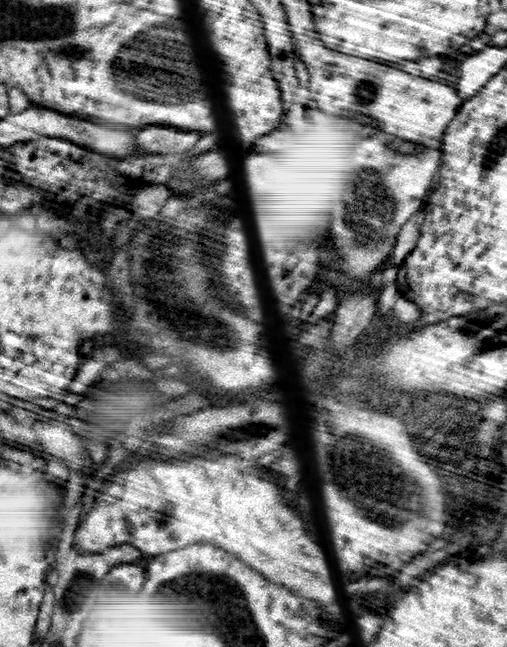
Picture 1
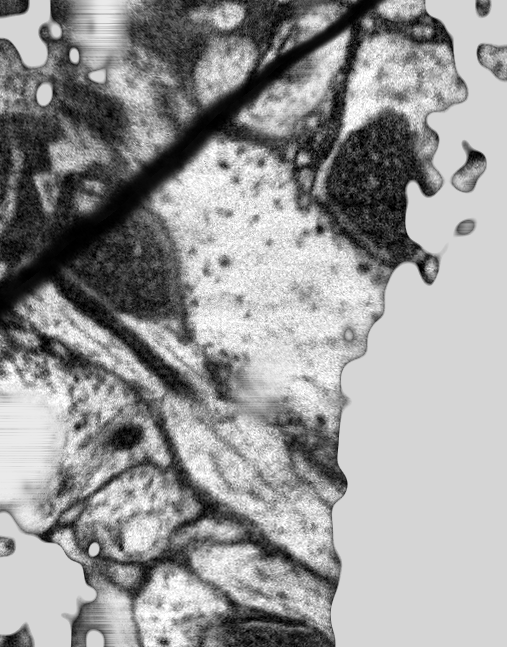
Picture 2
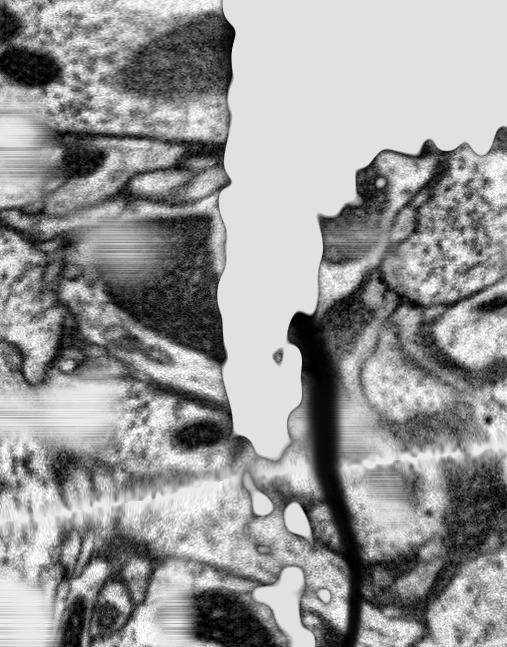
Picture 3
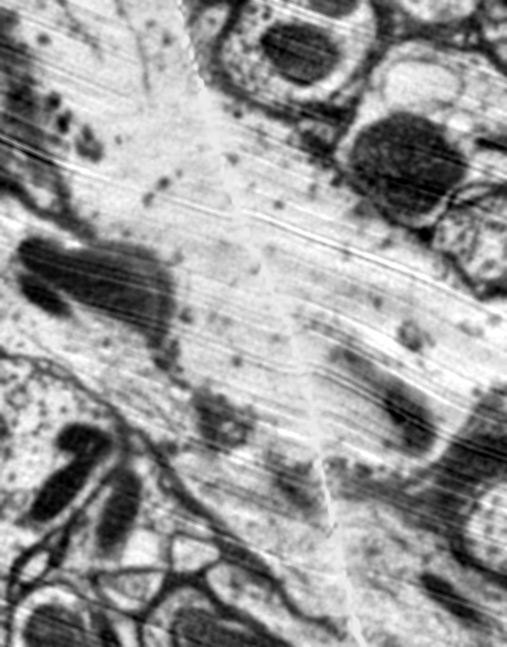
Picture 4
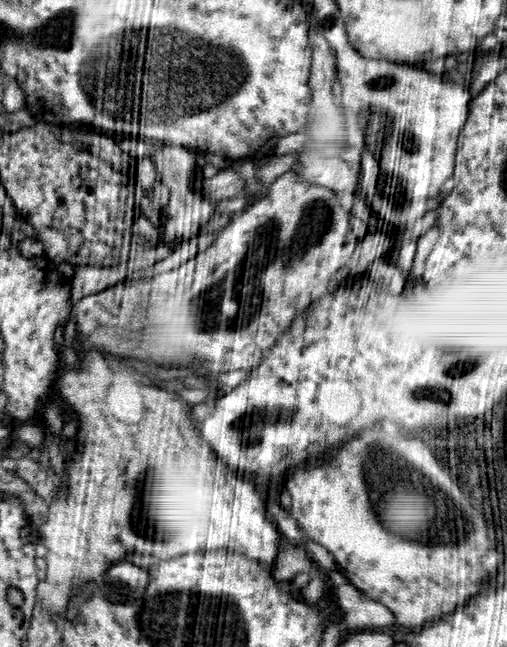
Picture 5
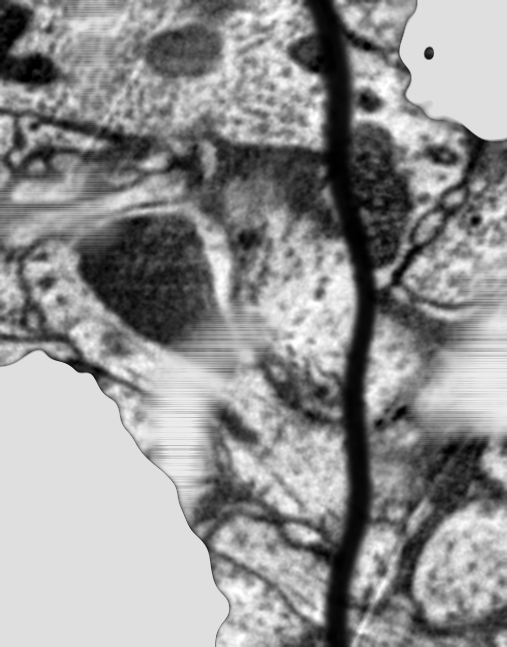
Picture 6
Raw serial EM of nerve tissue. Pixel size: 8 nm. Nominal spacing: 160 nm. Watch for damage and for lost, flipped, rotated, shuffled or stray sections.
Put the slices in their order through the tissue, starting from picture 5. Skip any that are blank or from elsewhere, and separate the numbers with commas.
5, 1, 3, 6, 2, 4

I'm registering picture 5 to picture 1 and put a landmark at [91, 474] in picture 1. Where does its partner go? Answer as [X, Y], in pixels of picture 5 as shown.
[78, 477]

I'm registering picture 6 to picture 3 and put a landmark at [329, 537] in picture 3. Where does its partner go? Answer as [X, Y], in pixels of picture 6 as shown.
[325, 540]

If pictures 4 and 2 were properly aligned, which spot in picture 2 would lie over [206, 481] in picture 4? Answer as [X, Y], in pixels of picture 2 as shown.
[193, 457]

